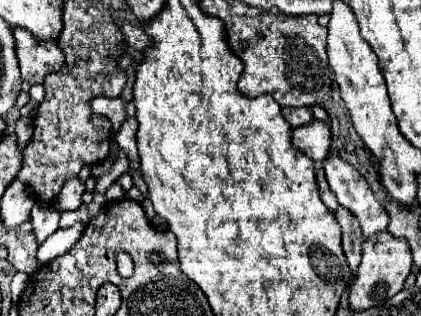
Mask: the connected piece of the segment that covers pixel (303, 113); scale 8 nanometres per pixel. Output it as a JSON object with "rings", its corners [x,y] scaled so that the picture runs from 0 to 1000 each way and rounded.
{"rings":[[[672,342],[667,361],[677,367],[677,380],[682,380],[696,405],[720,399],[720,392],[729,392],[729,386],[743,380],[743,354],[739,354],[739,342],[701,342],[701,348],[691,348],[691,342]]]}

